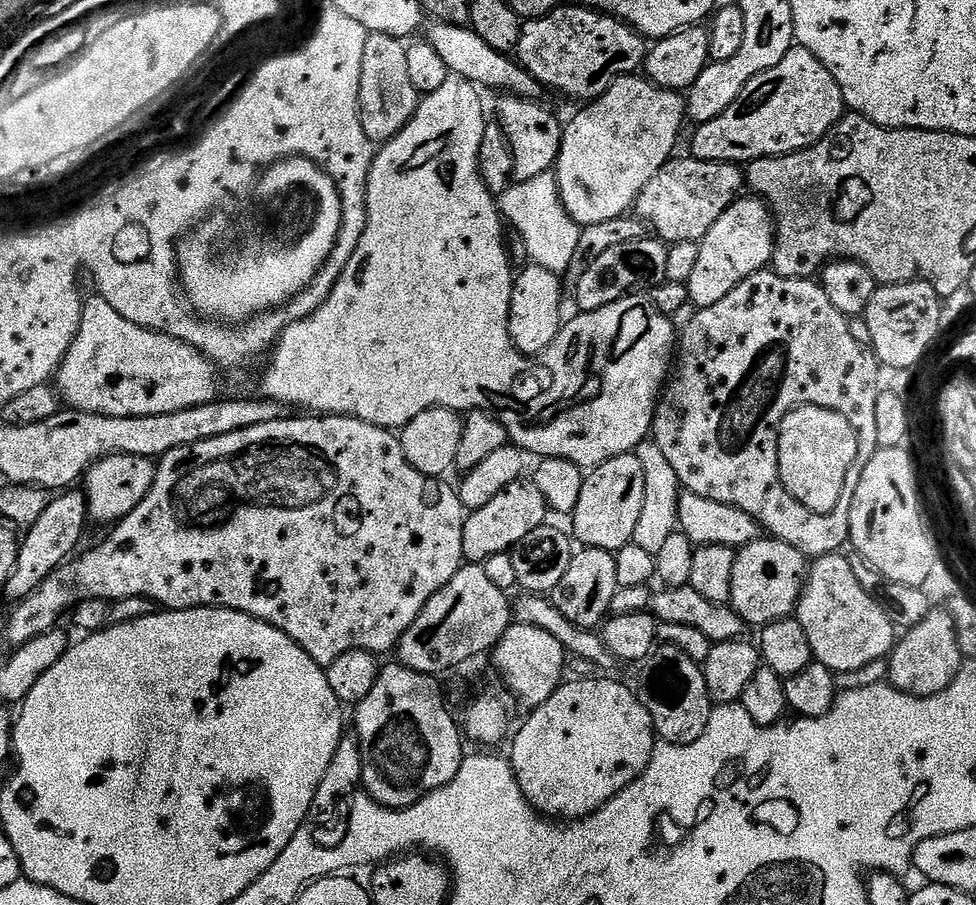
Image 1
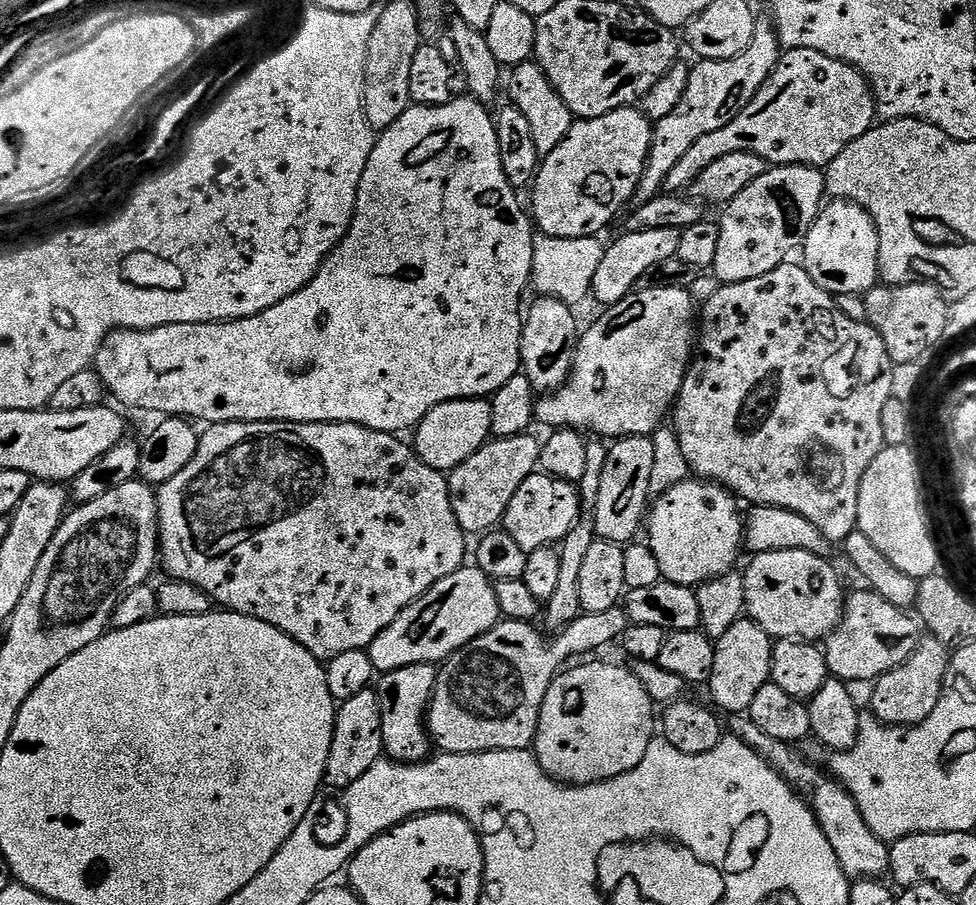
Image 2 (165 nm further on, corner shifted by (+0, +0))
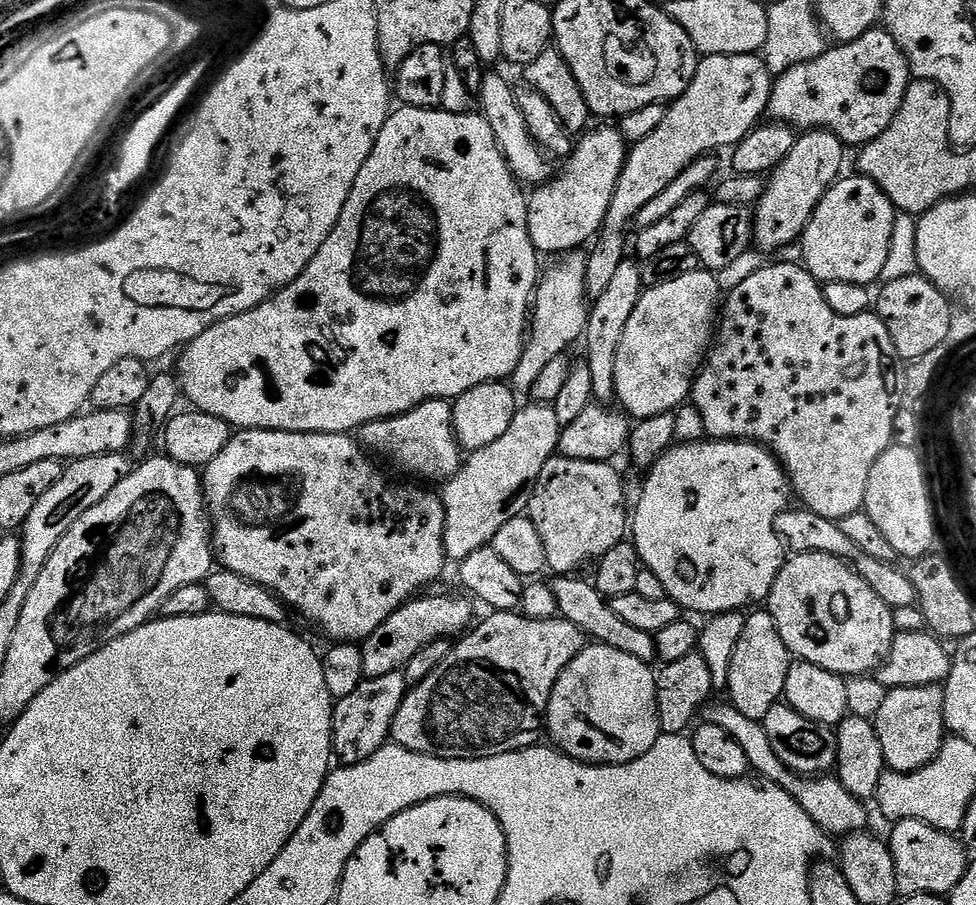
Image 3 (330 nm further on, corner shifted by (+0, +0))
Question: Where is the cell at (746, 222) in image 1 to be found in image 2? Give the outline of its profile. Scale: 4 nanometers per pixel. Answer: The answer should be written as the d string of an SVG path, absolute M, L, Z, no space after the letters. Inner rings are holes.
M801 164L769 167L723 209L724 217L718 220L720 233L711 275L716 275L720 284L733 284L770 274L770 270L791 257L788 255L795 248L797 251L803 245L825 200L826 176L821 169Z

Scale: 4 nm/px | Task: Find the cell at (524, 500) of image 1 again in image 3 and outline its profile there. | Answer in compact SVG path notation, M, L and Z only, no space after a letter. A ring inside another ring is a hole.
M554 455L546 466L542 466L542 474L538 474L536 483L528 498L526 515L534 522L534 530L542 538L542 546L546 548L548 568L556 574L572 574L584 563L595 562L614 546L625 543L630 532L630 508L624 505L624 484L618 473L612 469L611 463L602 460L578 460Z

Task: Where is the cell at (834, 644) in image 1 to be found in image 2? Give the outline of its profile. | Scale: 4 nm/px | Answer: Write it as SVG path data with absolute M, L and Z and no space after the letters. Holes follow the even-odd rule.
M863 591L856 592L853 596L851 593L845 599L840 625L827 636L823 645L829 673L845 682L876 681L882 674L906 662L922 636L917 621L905 609L890 606L890 602L886 602L886 598L882 598L877 592Z

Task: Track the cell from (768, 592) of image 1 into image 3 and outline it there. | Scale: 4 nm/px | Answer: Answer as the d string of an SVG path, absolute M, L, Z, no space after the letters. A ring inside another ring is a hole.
M797 552L785 559L784 564L780 567L778 578L774 578L774 584L766 601L766 611L774 618L774 622L778 626L778 634L782 634L782 642L786 642L788 651L792 653L797 661L805 660L814 666L822 666L822 670L830 670L834 675L845 678L849 676L867 676L875 673L880 665L888 659L892 649L892 641L895 640L898 631L898 625L892 621L893 609L889 608L886 602L882 602L882 598L878 598L878 594L874 594L871 586L856 571L849 568L843 560L821 552Z

